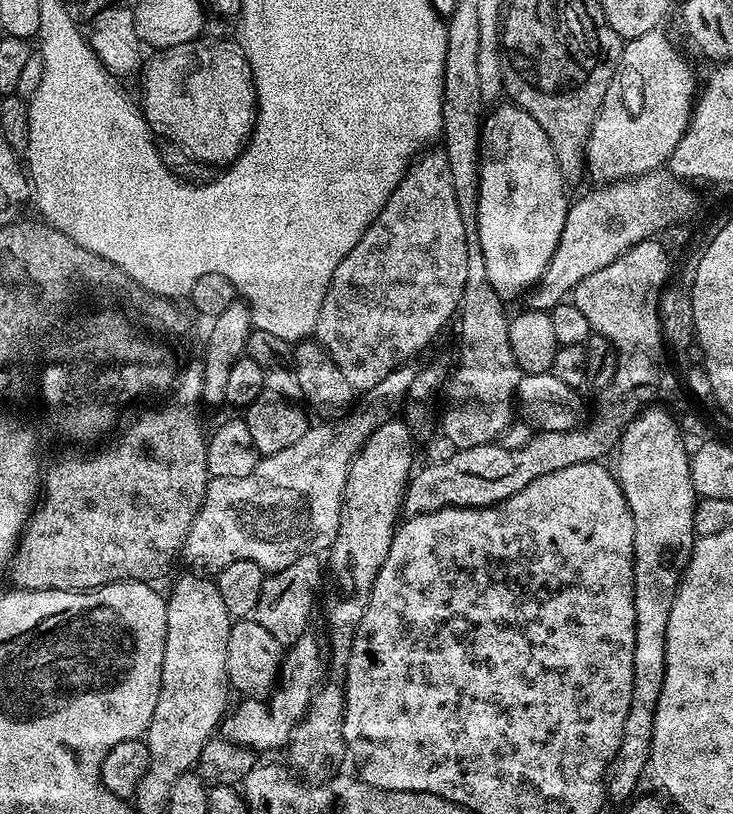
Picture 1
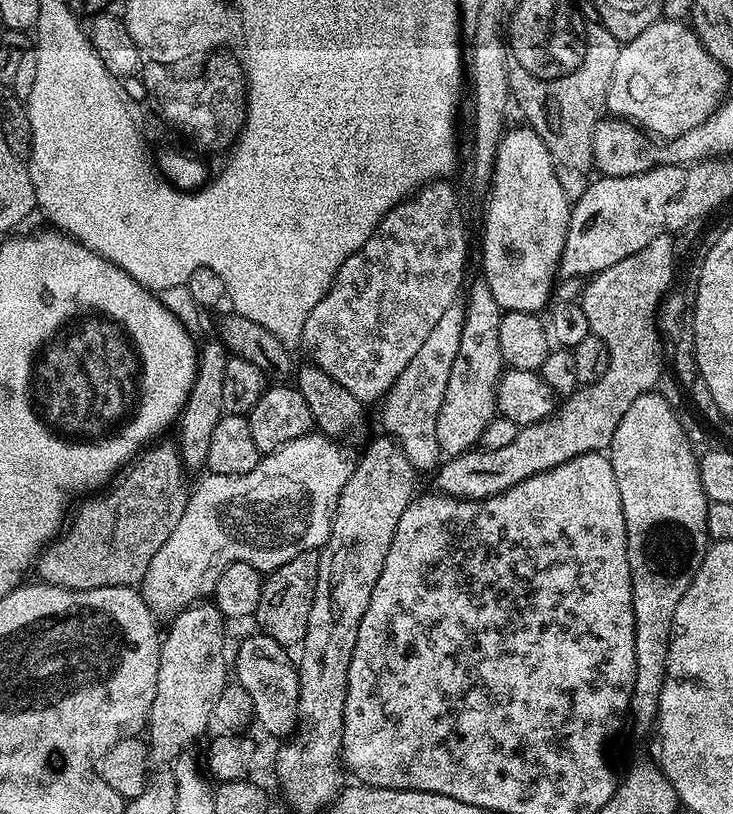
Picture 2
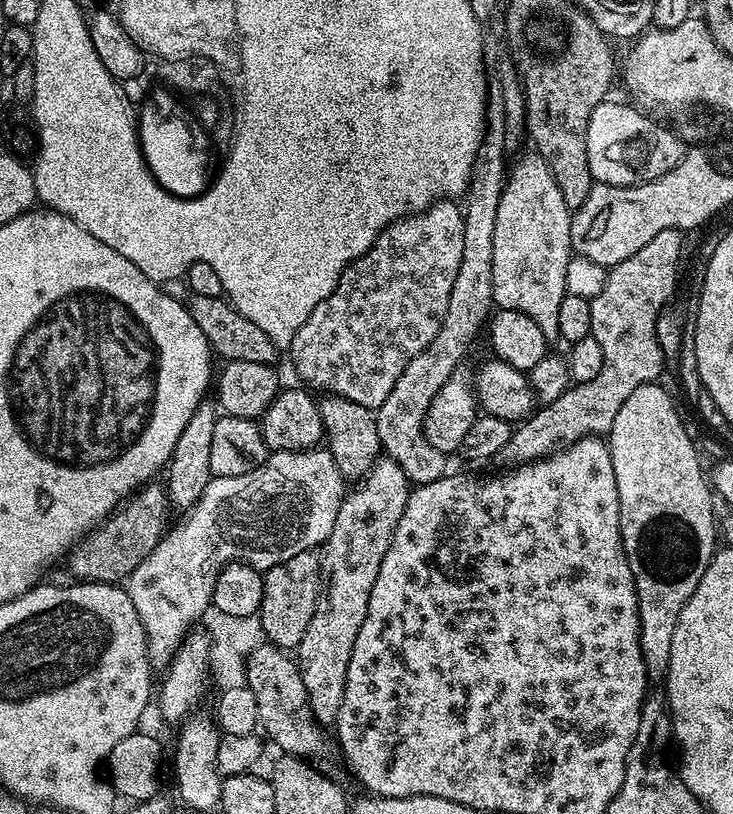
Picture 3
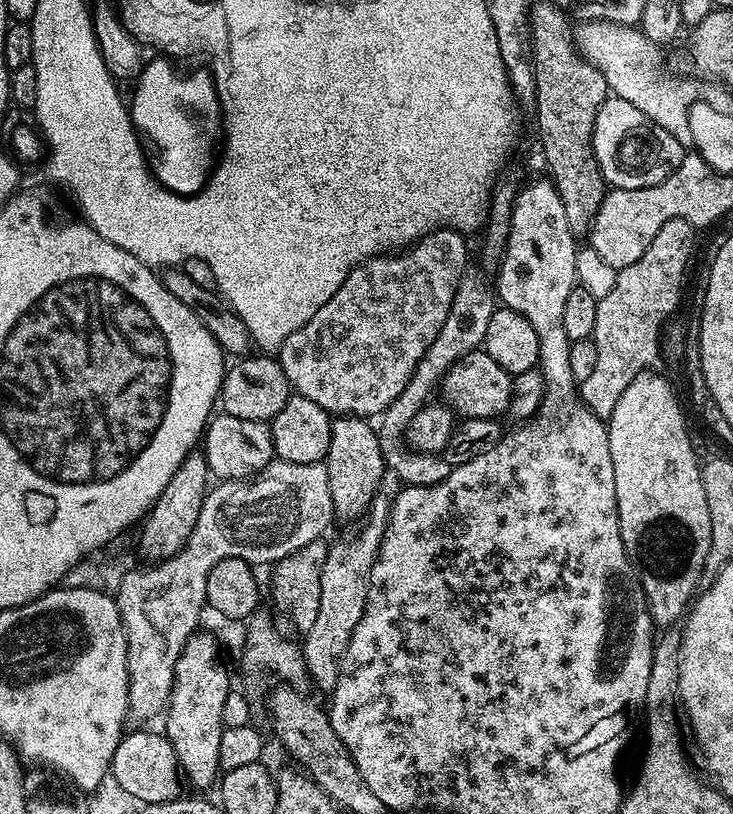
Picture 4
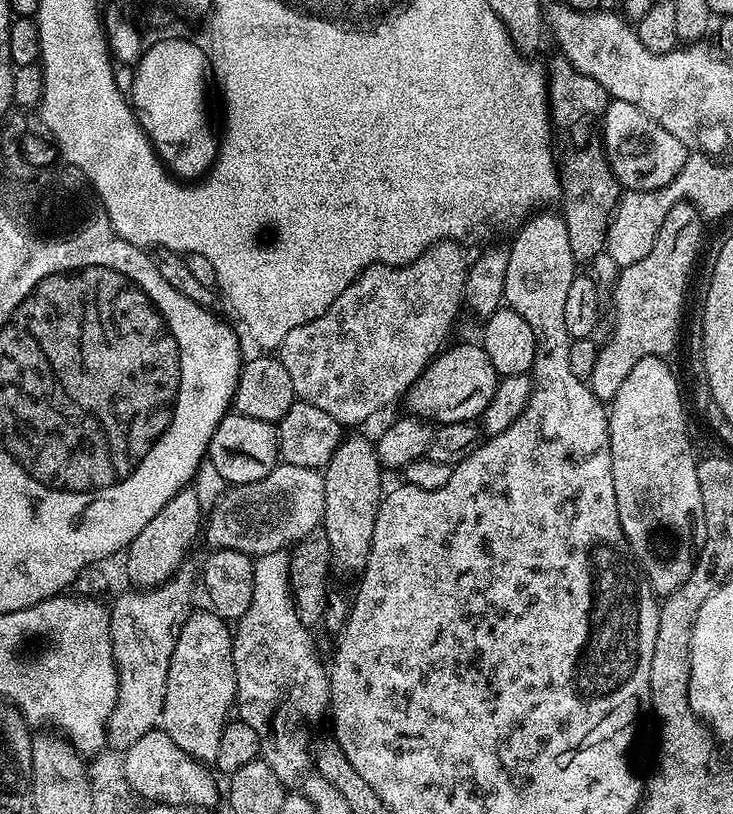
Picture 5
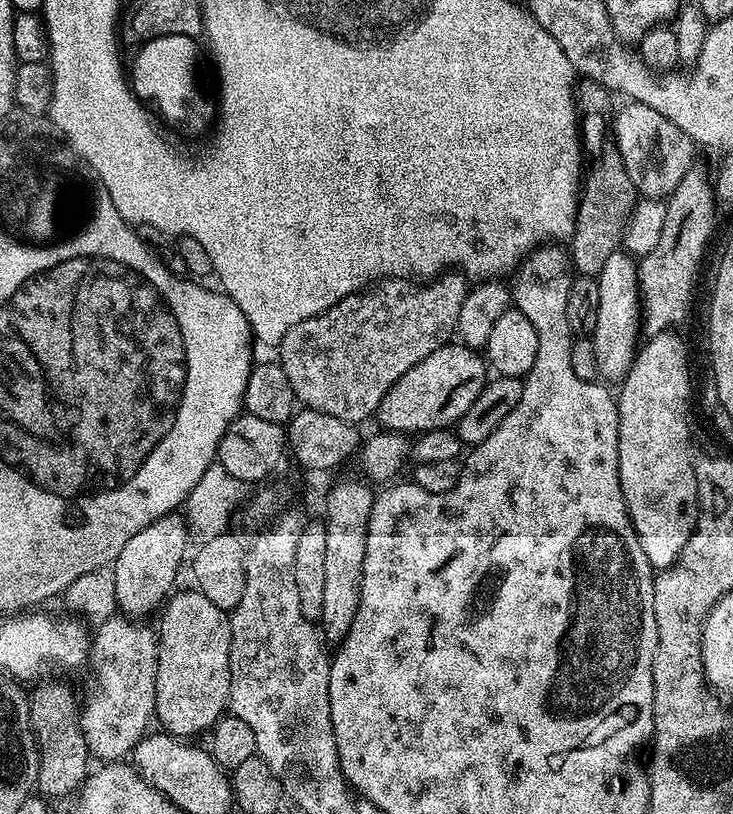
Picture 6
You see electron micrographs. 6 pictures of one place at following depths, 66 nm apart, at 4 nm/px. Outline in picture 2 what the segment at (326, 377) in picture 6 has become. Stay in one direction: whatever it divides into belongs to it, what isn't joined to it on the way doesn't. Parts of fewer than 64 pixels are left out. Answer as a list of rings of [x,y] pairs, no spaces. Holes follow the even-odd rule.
[[[447,179],[433,180],[417,188],[401,204],[395,204],[382,218],[382,222],[366,238],[366,242],[338,270],[332,279],[332,288],[322,302],[310,310],[302,330],[299,347],[309,361],[317,364],[330,378],[346,386],[354,398],[361,402],[381,401],[394,386],[402,370],[409,365],[430,330],[441,315],[454,303],[465,287],[464,267],[468,264],[468,236],[464,233],[464,220],[460,217],[460,204],[456,192]]]

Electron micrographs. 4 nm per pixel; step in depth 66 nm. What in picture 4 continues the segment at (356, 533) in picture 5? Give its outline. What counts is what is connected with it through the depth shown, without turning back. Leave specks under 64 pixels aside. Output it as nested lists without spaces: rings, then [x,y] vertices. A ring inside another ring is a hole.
[[[337,415],[330,430],[330,450],[326,467],[330,478],[332,510],[337,521],[356,522],[368,511],[373,497],[378,494],[380,483],[386,475],[386,465],[379,442],[379,434],[363,416]]]

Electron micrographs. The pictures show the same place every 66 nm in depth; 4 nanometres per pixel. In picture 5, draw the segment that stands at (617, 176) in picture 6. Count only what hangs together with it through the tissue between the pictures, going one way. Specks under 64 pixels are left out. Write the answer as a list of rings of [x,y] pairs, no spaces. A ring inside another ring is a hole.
[[[556,54],[552,65],[547,65],[548,98],[550,103],[550,120],[558,133],[558,152],[562,157],[559,165],[560,188],[562,191],[562,215],[568,227],[570,238],[570,250],[578,262],[592,260],[596,255],[603,253],[608,238],[608,221],[612,218],[612,212],[616,209],[616,203],[620,200],[622,189],[616,181],[616,175],[612,169],[612,163],[604,152],[601,133],[598,131],[598,118],[603,117],[607,110],[610,97],[608,92],[594,78],[582,74],[576,69],[564,55]]]

